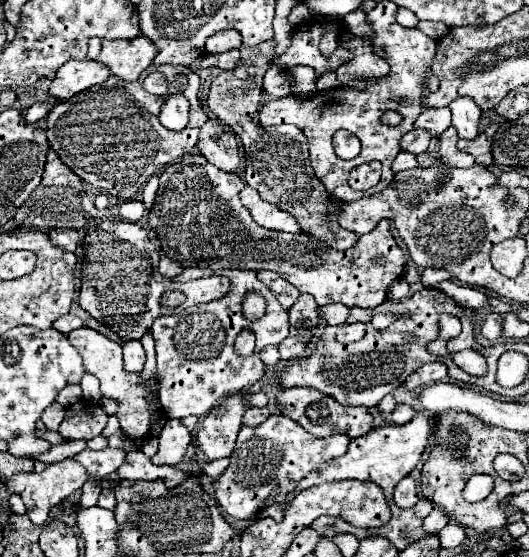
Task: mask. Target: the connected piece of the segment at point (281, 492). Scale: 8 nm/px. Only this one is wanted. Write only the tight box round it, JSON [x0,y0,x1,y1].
[213,416,349,520]

